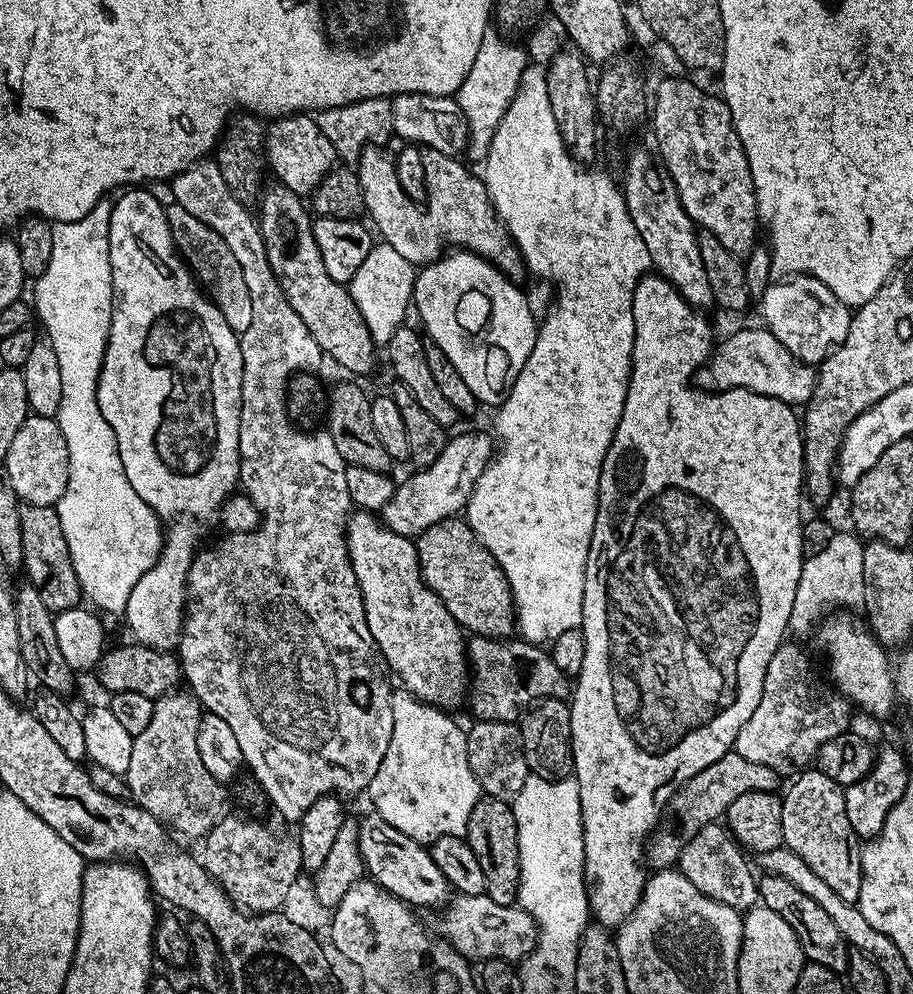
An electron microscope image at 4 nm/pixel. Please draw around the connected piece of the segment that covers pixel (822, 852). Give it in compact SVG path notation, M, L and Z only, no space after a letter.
M815 770L801 771L796 778L788 793L782 796L784 844L798 854L798 858L802 858L802 862L806 862L806 866L810 866L810 870L814 870L814 874L818 874L838 898L856 904L862 886L861 845L852 832L850 818L846 818L844 788Z

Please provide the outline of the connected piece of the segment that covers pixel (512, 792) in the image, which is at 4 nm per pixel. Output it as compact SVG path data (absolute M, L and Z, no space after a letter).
M476 720L473 725L466 732L464 755L470 758L470 770L481 793L499 800L515 800L518 790L526 786L526 778L530 774L519 727L515 723L507 724L497 720Z

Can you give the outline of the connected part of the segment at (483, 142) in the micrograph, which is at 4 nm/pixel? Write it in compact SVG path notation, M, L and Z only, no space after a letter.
M490 30L482 38L482 46L478 46L478 54L474 57L474 66L470 66L470 74L466 74L462 86L454 93L454 99L459 102L468 119L466 156L469 156L469 161L482 162L487 158L494 132L498 130L498 124L502 122L514 94L520 89L522 74L530 67L525 49L507 44L499 34L501 35L499 31Z

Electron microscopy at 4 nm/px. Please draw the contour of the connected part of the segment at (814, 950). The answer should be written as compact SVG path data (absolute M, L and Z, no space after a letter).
M764 874L759 877L758 883L760 885L760 904L774 910L774 914L779 914L789 924L790 930L794 930L794 934L804 948L805 957L818 966L826 966L841 974L847 973L850 945L838 930L838 926L834 926L830 914L826 914L826 910L822 910L822 906L814 902L814 898L802 894L798 886L786 882L786 878Z

